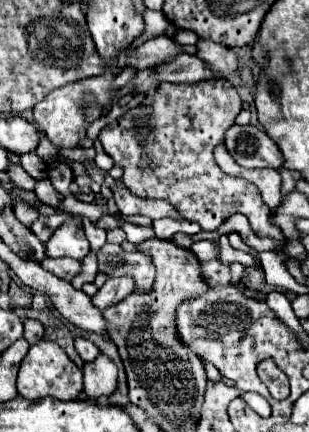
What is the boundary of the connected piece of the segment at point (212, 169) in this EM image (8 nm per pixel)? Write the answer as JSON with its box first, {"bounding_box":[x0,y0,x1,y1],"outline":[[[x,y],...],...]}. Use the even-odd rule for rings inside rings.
{"bounding_box":[99,80,283,244],"outline":[[[201,80],[197,84],[161,82],[147,110],[135,104],[127,114],[109,122],[101,130],[99,140],[115,164],[123,168],[121,180],[133,194],[169,202],[181,218],[197,222],[205,232],[215,232],[229,216],[241,212],[251,222],[255,234],[283,244],[283,234],[271,224],[271,210],[257,186],[225,174],[213,158],[213,148],[225,140],[225,132],[235,124],[239,112],[239,92],[227,80]],[[143,156],[151,162],[149,170],[139,166]]]}

